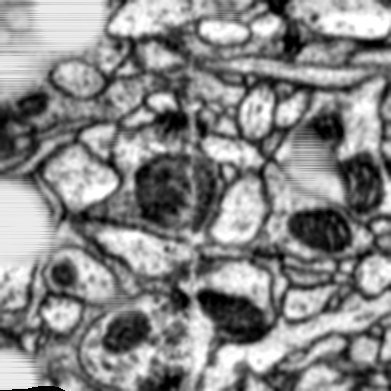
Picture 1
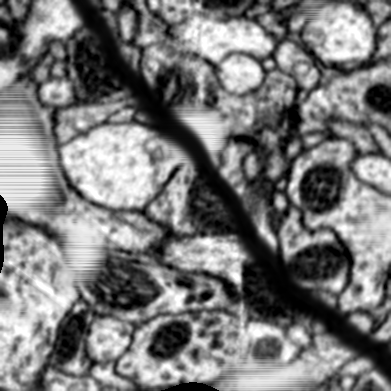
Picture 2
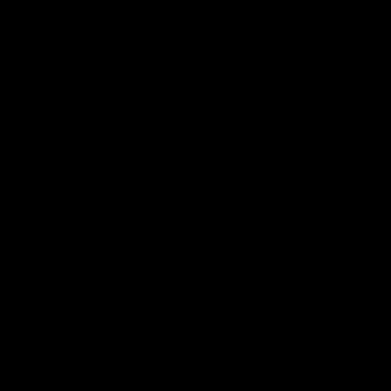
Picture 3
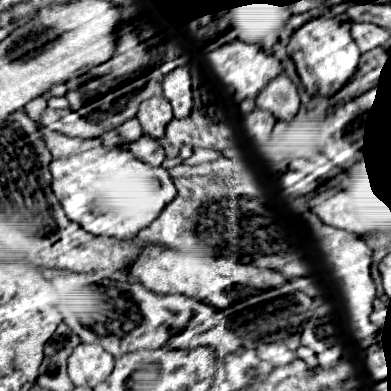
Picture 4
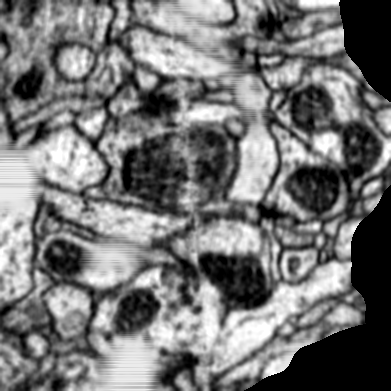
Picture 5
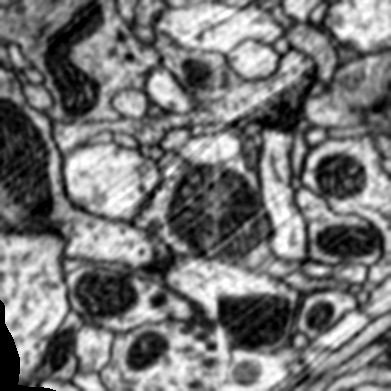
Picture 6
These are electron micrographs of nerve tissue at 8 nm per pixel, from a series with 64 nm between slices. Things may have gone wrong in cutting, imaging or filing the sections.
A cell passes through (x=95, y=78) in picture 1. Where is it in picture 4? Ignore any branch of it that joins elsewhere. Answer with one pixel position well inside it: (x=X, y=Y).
(x=155, y=115)

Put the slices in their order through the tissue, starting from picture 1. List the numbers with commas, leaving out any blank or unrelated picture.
1, 5, 6, 2, 4

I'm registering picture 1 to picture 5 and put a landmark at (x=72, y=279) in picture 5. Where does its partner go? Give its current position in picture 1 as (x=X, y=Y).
(x=71, y=298)

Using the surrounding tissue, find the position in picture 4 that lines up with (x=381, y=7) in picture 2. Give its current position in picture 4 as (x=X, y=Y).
(x=367, y=25)

